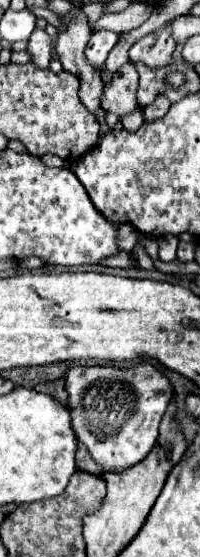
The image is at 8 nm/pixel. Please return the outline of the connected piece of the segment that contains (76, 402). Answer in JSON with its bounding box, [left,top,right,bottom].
[65,362,173,470]

